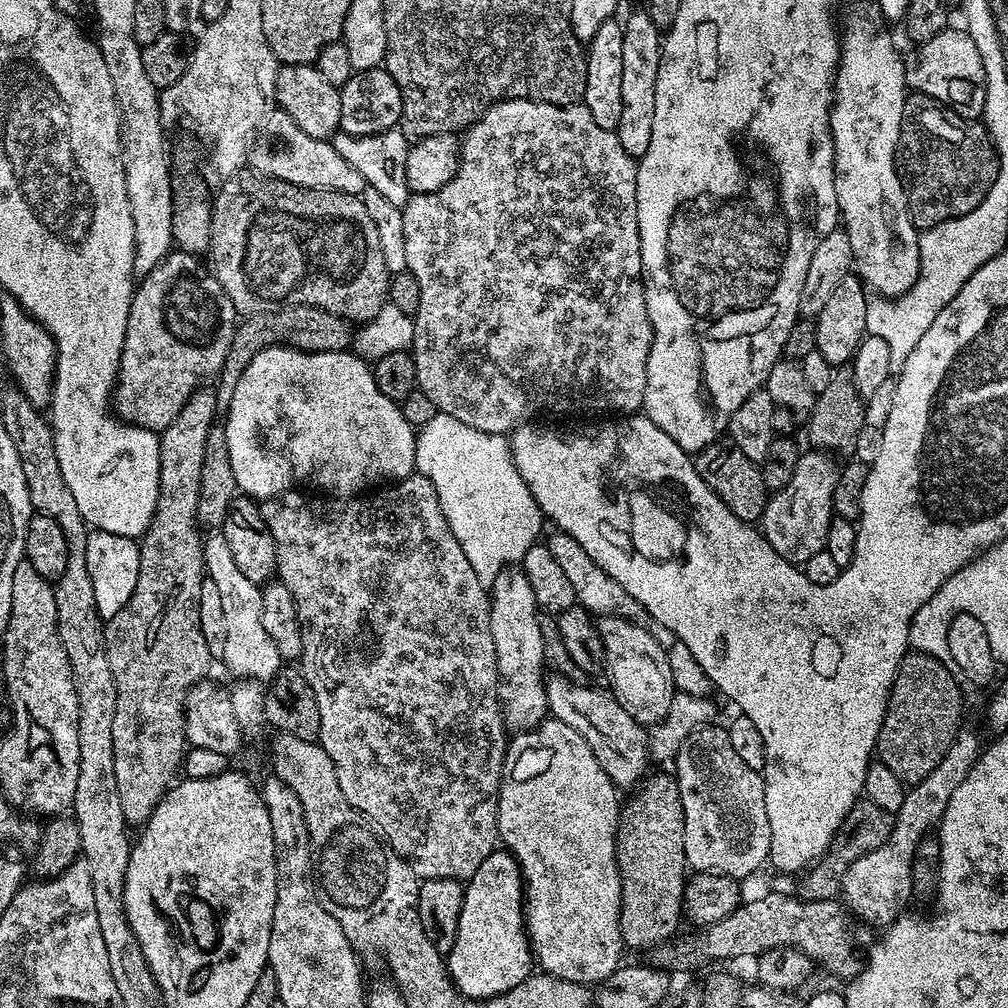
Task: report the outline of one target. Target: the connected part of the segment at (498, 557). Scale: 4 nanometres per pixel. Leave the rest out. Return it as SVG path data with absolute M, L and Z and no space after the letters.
M437 412L436 417L416 433L416 467L421 476L434 482L434 490L438 490L438 502L442 506L442 514L458 542L462 546L462 554L470 558L470 566L474 566L474 574L478 574L485 586L491 586L501 569L507 569L517 562L523 561L526 550L541 539L540 531L546 525L544 511L530 494L526 482L518 474L512 461L512 450L504 436L486 434L482 430L474 430L474 426L466 426L466 422L458 422L458 418L450 418L450 414Z

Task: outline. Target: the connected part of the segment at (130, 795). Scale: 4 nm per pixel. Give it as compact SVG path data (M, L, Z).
M200 386L186 402L186 406L178 410L178 418L174 418L174 422L170 422L170 426L159 433L158 506L154 510L150 526L139 541L138 586L134 586L130 602L126 602L126 606L122 606L122 610L118 610L118 614L114 614L114 618L104 624L104 649L116 687L114 778L118 778L118 798L122 798L122 814L125 825L128 826L147 824L164 793L173 787L186 751L184 703L189 690L209 675L208 667L214 663L198 618L198 598L202 598L202 582L206 579L206 573L204 541L196 515L198 494L202 486L206 434L210 434L217 423L216 415L218 409L215 391L211 387L208 389L208 386Z

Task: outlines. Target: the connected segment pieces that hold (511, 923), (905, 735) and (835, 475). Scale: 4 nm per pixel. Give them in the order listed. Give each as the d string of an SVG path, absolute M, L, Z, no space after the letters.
M497 850L489 854L486 862L482 862L482 866L478 866L464 884L458 934L454 938L454 946L446 953L446 967L456 989L469 1000L489 1000L491 996L514 990L514 986L533 975L532 945L528 942L528 929L524 923L524 878L511 852Z
M915 650L909 651L896 671L882 734L876 740L874 752L879 763L890 766L905 786L922 782L922 778L942 762L957 732L961 731L964 696L960 693L961 681L954 672L952 677L951 671L953 669L945 661Z
M823 450L801 451L790 482L769 495L768 504L760 515L760 531L768 539L770 546L774 546L774 550L791 564L804 566L814 554L827 549L826 534L830 534L834 519L834 486L838 486L841 470L841 465L836 464L836 460L833 453Z

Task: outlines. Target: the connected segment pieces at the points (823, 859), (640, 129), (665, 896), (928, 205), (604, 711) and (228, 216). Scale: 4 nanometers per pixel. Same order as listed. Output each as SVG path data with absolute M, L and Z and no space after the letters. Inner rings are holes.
M866 798L857 800L856 804L848 813L842 822L842 826L836 831L836 837L833 838L831 846L824 851L815 866L809 867L806 874L799 877L800 891L798 896L802 900L835 900L841 895L844 886L844 875L846 870L858 858L870 854L870 850L878 850L886 838L890 838L894 816L891 812L884 812L874 802Z
M644 10L630 13L623 25L622 119L618 121L615 134L618 142L622 142L622 150L633 158L639 158L650 150L650 134L654 130L654 86L658 86L662 32Z
M649 775L631 793L629 800L623 801L620 809L620 825L616 831L616 865L620 871L622 898L620 899L620 939L623 947L651 950L659 944L667 944L677 935L682 925L684 910L684 881L686 861L684 859L684 815L680 791L675 775Z
M912 94L905 99L904 117L896 143L896 172L900 175L908 199L908 212L912 215L912 224L917 230L933 228L955 216L970 214L970 210L974 210L974 206L978 206L978 202L986 198L996 177L996 145L988 136L983 123L947 120L944 115L945 109L930 106L926 96Z
M559 674L549 675L544 681L548 711L555 719L566 722L566 726L574 726L574 730L586 738L590 750L594 750L594 758L598 758L598 766L606 770L613 784L621 789L631 789L639 785L649 771L650 753L646 728L613 699L611 691L599 692L592 687L588 684L573 684Z
M240 170L229 175L228 180L214 192L212 200L212 237L206 256L210 261L210 271L218 278L222 290L226 290L226 298L234 302L237 313L247 318L258 315L261 310L271 310L277 306L289 304L305 304L318 310L326 310L330 314L338 314L343 320L359 326L366 320L372 320L382 310L388 298L388 281L390 274L386 270L386 261L382 258L382 246L378 246L378 230L374 220L366 210L360 196L351 196L345 192L331 192L325 188L300 188L290 182L272 180L269 176L257 176L248 170Z

